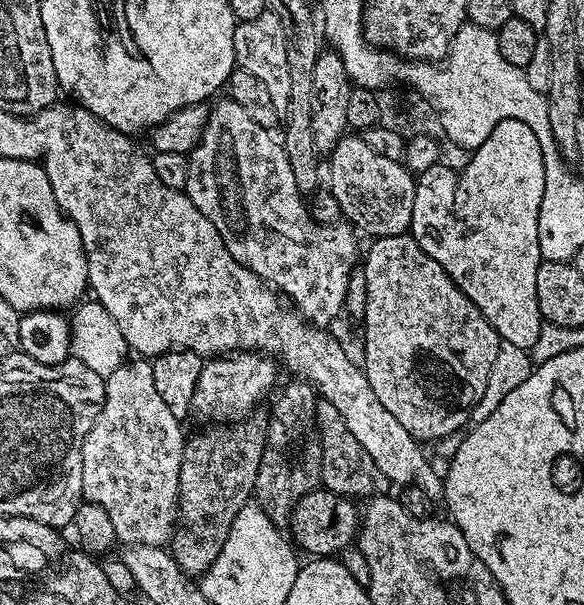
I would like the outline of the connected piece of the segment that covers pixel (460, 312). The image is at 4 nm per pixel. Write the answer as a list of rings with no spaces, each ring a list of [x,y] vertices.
[[[400,231],[392,237],[374,238],[370,243],[372,244],[371,250],[368,253],[366,250],[365,260],[361,265],[365,275],[365,291],[367,292],[365,311],[361,318],[361,324],[363,324],[363,357],[361,356],[363,372],[366,373],[369,379],[369,387],[373,387],[377,399],[381,399],[381,404],[385,406],[385,411],[391,412],[397,418],[397,423],[401,423],[401,427],[405,427],[405,431],[409,431],[409,435],[413,435],[415,440],[420,443],[428,443],[427,441],[435,443],[438,442],[440,437],[450,437],[458,434],[460,432],[458,429],[463,424],[466,426],[470,422],[472,411],[485,395],[485,387],[491,374],[493,359],[497,359],[501,338],[499,332],[483,318],[479,308],[453,283],[453,279],[443,270],[441,263],[437,263],[437,259],[430,257],[415,242],[414,237]]]

